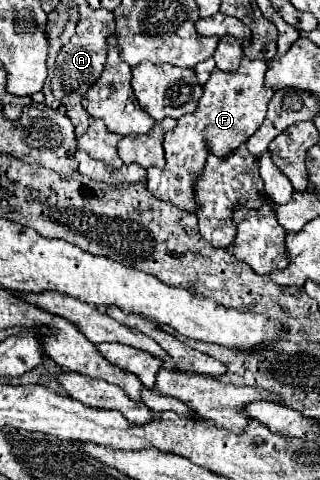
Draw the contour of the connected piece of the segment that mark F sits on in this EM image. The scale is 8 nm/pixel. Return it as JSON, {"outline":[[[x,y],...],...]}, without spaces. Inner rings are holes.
{"outline":[[[243,57],[237,71],[221,71],[213,69],[211,79],[203,85],[203,95],[199,99],[199,107],[191,115],[183,115],[177,119],[175,129],[167,131],[163,147],[167,165],[163,169],[149,167],[147,169],[147,189],[163,201],[173,203],[175,207],[195,213],[195,195],[193,185],[203,171],[207,151],[215,155],[227,155],[231,149],[245,143],[263,123],[267,115],[267,103],[273,93],[271,87],[265,85],[267,61]],[[209,141],[209,145],[205,143]]]}

